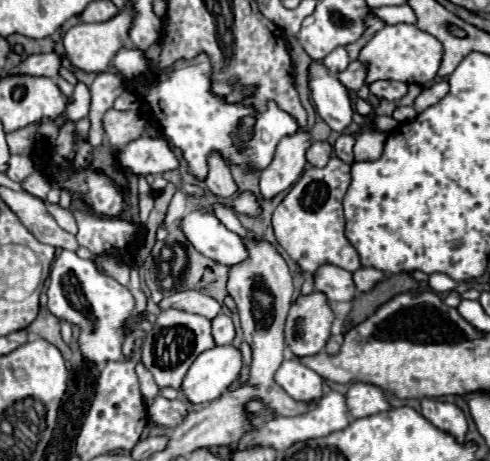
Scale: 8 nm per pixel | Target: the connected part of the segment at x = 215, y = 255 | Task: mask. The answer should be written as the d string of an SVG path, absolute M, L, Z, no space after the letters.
M198 209L186 213L186 217L180 221L180 231L196 251L222 265L230 267L248 257L242 239L228 231L220 221L216 221L212 213Z

